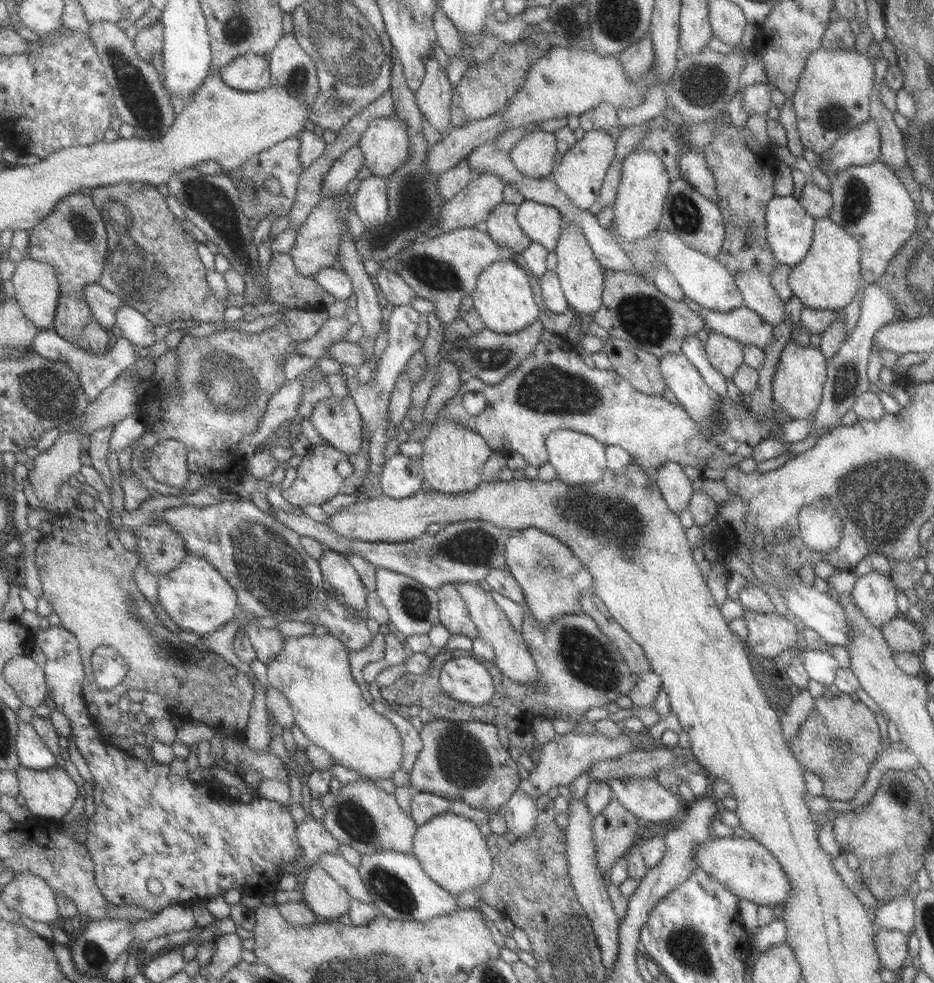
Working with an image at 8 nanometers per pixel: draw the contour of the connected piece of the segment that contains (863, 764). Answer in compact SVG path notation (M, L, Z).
M831 690L827 695L813 699L813 707L801 721L797 734L789 740L788 745L793 757L802 768L817 775L822 781L822 796L838 802L848 802L853 799L855 790L863 784L876 752L880 750L880 737L875 722L874 713L867 709L861 701L853 701L845 693Z

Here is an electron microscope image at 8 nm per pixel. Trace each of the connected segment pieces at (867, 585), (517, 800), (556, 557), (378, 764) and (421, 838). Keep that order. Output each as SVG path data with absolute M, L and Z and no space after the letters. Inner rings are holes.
M873 570L856 577L850 592L851 601L861 615L878 629L883 623L898 616L895 601L898 591L891 583L890 577Z
M521 789L513 792L502 809L505 830L519 837L529 835L534 828L536 818L535 802Z
M526 528L510 533L503 554L504 567L524 593L523 608L537 624L543 626L562 615L579 614L577 600L581 592L591 589L591 575L565 544L537 528Z
M312 633L299 637L289 636L285 638L283 652L266 665L267 682L291 701L295 722L308 738L313 751L324 748L336 764L354 770L371 781L379 778L389 780L397 770L401 770L403 764L403 737L396 724L393 724L386 714L377 714L373 710L363 686L355 682L350 656L351 652L347 650L347 646L328 633L320 636Z
M449 812L418 826L412 855L420 862L428 878L435 880L441 888L458 897L475 890L489 879L492 860L489 860L489 852L485 846L486 841L469 818Z

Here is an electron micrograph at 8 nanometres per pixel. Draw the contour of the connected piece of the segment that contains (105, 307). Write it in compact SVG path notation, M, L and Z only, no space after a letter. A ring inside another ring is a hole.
M93 283L93 285L85 287L85 298L91 306L97 323L114 332L116 330L117 310L124 305L121 296L105 290L99 283Z

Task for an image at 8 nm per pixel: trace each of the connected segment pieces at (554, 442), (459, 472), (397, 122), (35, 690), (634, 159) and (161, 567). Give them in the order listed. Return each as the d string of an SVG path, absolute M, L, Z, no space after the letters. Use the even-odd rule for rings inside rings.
M569 429L553 430L545 437L543 449L545 462L553 468L556 479L569 486L598 482L606 470L605 445L585 436L585 433Z
M441 418L432 426L422 445L419 459L424 466L424 478L430 486L429 490L441 494L460 494L480 486L481 470L491 449L479 433L471 432L467 426L461 426L453 420Z
M395 116L371 122L358 142L371 174L389 178L409 161L411 138L406 123Z
M30 656L11 658L5 665L3 675L15 688L23 706L34 709L50 698L44 667L39 666Z
M649 149L633 150L623 158L616 197L612 204L613 218L611 220L615 233L623 241L641 240L656 228L663 212L665 194L670 181L661 159Z
M165 521L134 529L136 552L145 560L146 570L155 577L173 571L188 555L181 535Z

